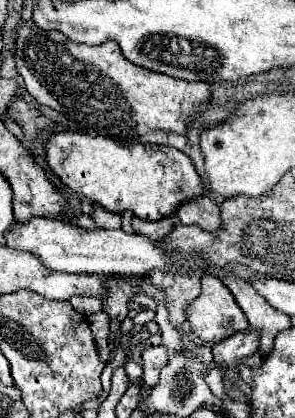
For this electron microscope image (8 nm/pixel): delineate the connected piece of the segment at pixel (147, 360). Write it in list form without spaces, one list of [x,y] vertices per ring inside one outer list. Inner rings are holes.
[[[164,344],[160,346],[148,346],[142,352],[142,368],[144,368],[144,380],[148,386],[156,386],[160,382],[160,372],[168,364],[168,348]]]

